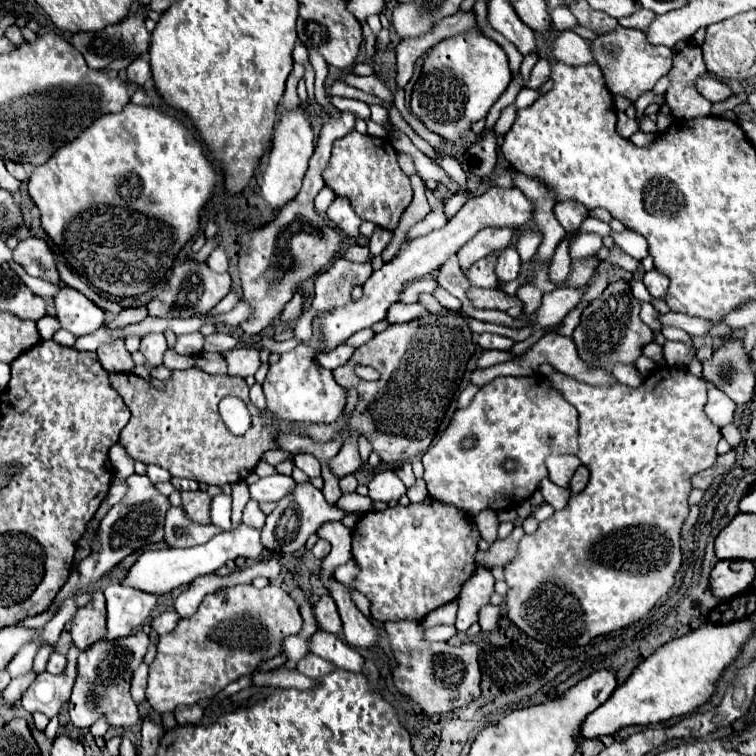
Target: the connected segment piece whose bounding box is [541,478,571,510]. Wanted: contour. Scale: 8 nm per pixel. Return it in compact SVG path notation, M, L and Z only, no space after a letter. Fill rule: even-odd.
M545 478L541 482L541 492L545 494L545 502L551 504L555 510L563 510L567 506L567 500L571 496L569 490L563 490L559 486L555 486L549 478Z

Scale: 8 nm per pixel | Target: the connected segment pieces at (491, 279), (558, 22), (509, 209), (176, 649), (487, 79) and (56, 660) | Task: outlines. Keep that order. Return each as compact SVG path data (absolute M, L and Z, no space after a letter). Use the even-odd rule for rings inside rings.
M499 252L491 254L491 256L485 256L483 260L479 260L473 268L469 268L465 272L465 276L471 280L471 286L477 286L477 288L495 288L495 284L497 284L495 256L499 256Z
M553 8L553 10L551 10L551 18L553 18L553 26L555 26L559 32L579 26L579 22L575 22L573 14L571 14L567 8Z
M491 186L485 190L481 196L471 198L449 222L445 228L433 230L425 236L413 238L411 242L405 244L405 250L397 254L397 258L389 264L385 264L381 270L373 272L371 278L363 284L363 296L357 302L349 302L343 308L335 308L331 312L319 312L317 318L325 328L325 336L329 342L329 350L345 342L353 332L371 328L375 322L383 320L387 316L387 310L391 304L399 302L399 296L403 292L403 286L407 280L421 278L433 270L437 270L451 254L457 254L457 250L469 242L481 228L491 226L491 228L521 228L533 218L533 202L519 190L519 188L501 188L501 186Z
M249 584L249 586L233 586L229 590L207 594L193 616L181 618L173 632L159 638L157 656L149 666L147 702L155 712L165 714L165 712L173 712L181 704L189 706L213 698L229 682L241 676L251 676L253 672L259 670L263 662L279 656L283 652L281 642L291 634L299 634L301 626L303 626L303 618L299 614L297 602L291 600L287 592L283 592L279 586L269 584L259 590L253 584Z
M463 32L435 44L423 62L419 80L413 86L411 112L445 140L459 142L471 124L485 118L489 108L511 82L503 48L481 32Z
M53 652L49 662L47 662L47 672L49 674L61 674L65 670L65 666L67 666L67 658L59 652Z

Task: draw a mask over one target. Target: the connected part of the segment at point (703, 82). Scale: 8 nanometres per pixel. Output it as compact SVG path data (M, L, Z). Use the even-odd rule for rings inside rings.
M701 76L701 78L697 80L697 90L699 90L707 100L711 100L711 102L723 102L723 100L735 96L735 92L733 92L727 84L719 82L719 80L713 78L713 76Z

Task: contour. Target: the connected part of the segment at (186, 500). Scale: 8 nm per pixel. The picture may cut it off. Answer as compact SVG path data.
M195 490L195 492L181 492L183 498L183 510L187 516L199 524L211 524L209 516L209 506L211 506L211 496L207 492Z

